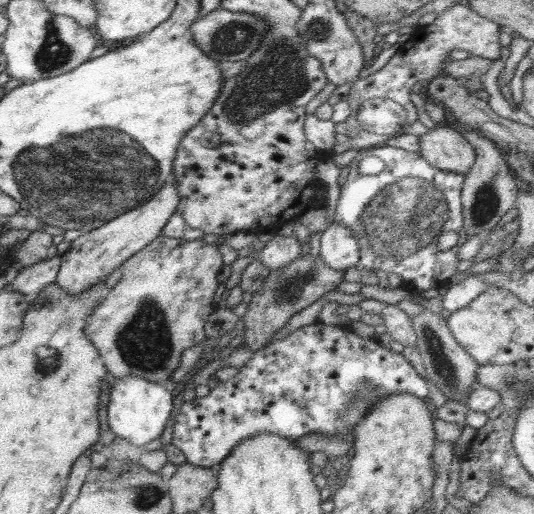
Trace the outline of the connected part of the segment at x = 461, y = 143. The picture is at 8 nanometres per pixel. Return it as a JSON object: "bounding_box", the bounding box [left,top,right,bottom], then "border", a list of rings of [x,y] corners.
{"bounding_box":[420,126,476,175],"border":[[[438,126],[420,136],[420,155],[432,167],[468,175],[476,161],[472,145],[458,131]]]}

